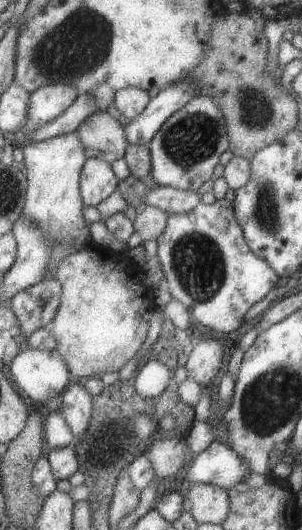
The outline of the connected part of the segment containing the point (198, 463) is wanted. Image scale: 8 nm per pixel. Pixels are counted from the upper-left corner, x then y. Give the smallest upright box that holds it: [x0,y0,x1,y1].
[176,439,250,492]

